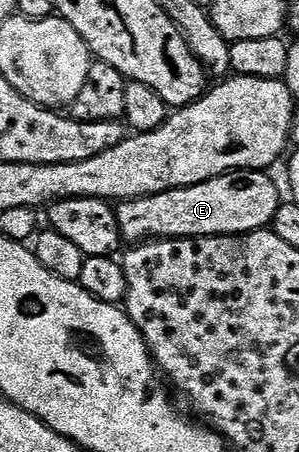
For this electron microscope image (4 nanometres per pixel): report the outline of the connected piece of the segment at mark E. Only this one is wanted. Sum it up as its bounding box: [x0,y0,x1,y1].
[115,169,283,243]

